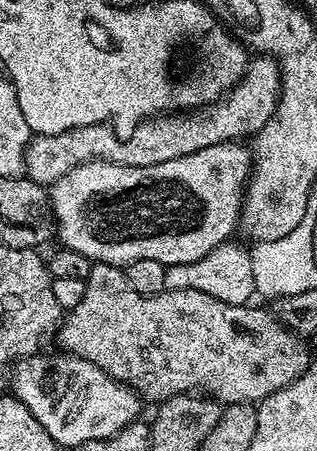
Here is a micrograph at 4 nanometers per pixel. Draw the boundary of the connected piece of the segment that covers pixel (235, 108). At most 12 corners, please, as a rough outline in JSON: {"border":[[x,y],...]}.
{"border":[[270,56],[206,112],[37,134],[26,177],[49,188],[86,162],[165,164],[269,124],[283,77]]}

